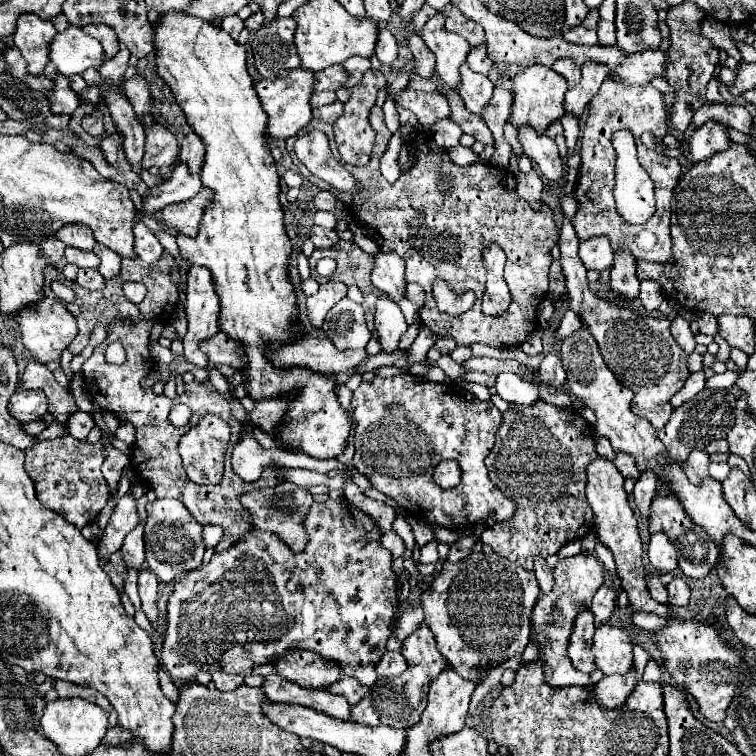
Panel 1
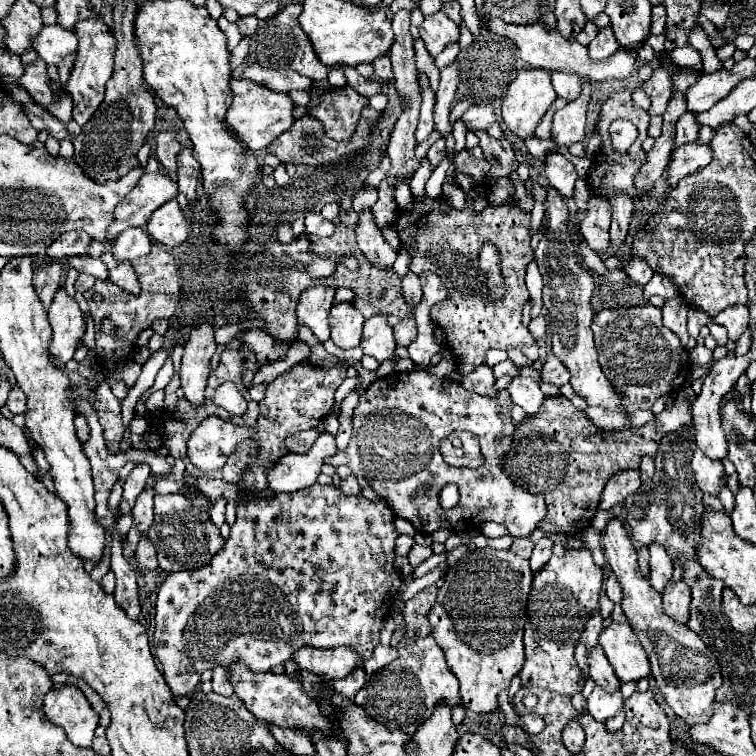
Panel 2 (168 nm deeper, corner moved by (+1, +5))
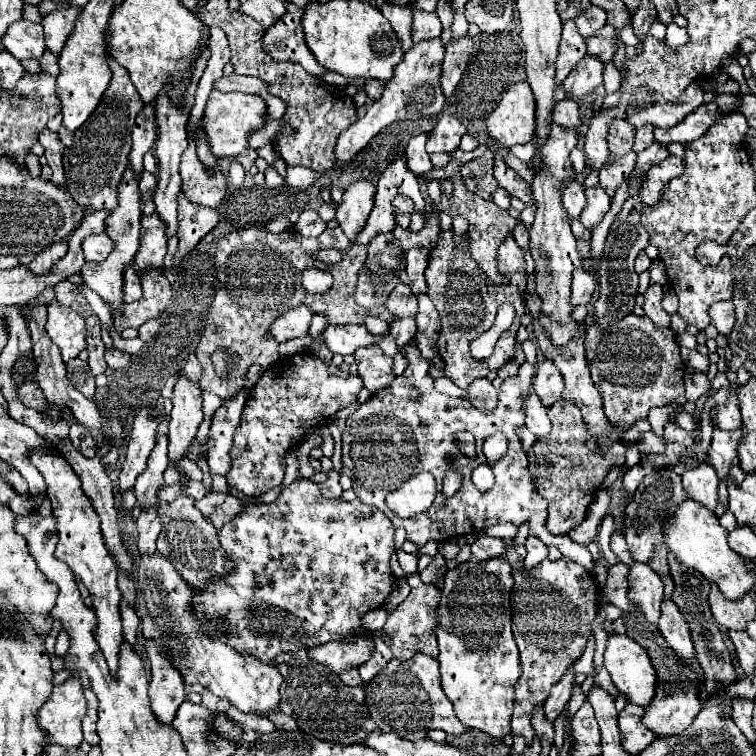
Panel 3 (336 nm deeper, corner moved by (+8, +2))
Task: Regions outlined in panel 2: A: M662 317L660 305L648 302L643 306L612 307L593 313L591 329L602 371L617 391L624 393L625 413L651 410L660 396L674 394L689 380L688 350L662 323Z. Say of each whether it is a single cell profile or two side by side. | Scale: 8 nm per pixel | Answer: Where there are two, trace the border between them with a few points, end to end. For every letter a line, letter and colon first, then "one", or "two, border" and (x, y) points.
A: one

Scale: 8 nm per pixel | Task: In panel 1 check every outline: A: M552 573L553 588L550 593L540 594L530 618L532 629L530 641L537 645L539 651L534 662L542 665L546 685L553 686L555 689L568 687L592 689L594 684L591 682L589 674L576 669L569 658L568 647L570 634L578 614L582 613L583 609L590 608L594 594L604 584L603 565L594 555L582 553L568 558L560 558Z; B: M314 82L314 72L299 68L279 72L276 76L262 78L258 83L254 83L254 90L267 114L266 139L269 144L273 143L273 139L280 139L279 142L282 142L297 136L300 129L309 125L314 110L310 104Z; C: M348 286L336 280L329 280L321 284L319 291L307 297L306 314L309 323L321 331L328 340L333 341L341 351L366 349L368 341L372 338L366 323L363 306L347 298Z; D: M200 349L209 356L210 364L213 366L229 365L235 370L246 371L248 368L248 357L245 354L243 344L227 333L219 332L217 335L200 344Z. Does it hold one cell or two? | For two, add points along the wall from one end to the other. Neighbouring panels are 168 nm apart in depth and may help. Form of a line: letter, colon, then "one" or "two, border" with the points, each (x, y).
A: one
B: one
C: two, border (346, 296), (341, 298), (326, 313), (320, 330)
D: one

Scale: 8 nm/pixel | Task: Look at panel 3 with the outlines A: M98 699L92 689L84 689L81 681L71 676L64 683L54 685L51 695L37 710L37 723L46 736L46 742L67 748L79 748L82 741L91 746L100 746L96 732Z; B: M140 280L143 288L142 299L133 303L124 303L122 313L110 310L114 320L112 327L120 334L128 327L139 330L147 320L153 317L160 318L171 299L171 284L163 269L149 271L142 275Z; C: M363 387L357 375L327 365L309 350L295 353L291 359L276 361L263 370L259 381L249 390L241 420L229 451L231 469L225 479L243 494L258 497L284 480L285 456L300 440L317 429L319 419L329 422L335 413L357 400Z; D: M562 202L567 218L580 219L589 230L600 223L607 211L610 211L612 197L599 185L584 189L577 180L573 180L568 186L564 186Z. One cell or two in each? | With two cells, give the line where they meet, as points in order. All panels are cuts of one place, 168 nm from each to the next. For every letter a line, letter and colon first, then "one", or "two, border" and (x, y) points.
A: two, border (84, 689), (85, 712), (81, 719), (81, 730), (84, 740)
B: one
C: one
D: two, border (584, 189), (586, 204), (580, 213), (580, 218)

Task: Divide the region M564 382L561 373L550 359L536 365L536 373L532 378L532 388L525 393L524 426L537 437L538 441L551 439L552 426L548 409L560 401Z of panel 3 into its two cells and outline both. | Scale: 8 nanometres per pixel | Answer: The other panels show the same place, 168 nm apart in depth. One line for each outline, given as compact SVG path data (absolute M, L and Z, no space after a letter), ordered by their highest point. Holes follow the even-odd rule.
M545 359L543 363L536 365L536 373L532 378L532 388L530 391L541 400L542 407L548 410L556 401L562 398L564 382L561 373L557 370L550 359Z
M530 390L524 396L524 411L526 413L524 426L537 437L538 441L551 439L552 426L548 410L542 407L541 400Z

